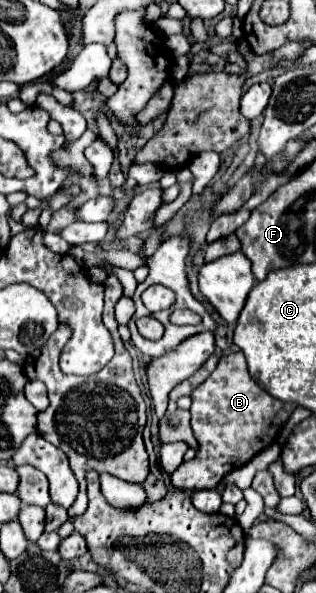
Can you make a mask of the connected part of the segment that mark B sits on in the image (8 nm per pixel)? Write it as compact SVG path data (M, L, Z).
M242 352L222 356L216 370L192 392L192 398L190 424L198 442L198 452L192 460L182 462L170 476L172 486L184 492L216 488L228 472L244 466L260 450L274 444L296 408L288 406L288 402L272 398L254 382L248 374L248 364Z

